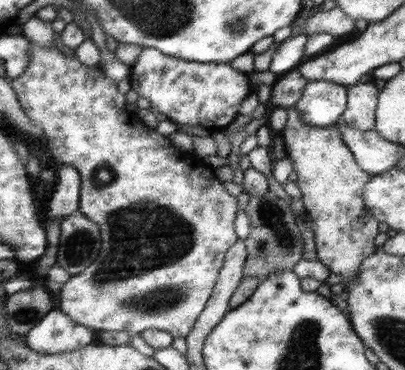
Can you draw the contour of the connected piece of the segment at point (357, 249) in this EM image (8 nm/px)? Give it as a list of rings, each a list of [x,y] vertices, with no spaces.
[[[295,107],[286,108],[288,112],[287,124],[282,132],[287,155],[291,159],[293,171],[297,174],[297,185],[302,193],[301,200],[305,205],[306,217],[313,223],[312,231],[315,236],[315,251],[317,260],[326,266],[331,274],[344,277],[344,283],[352,283],[360,271],[366,257],[378,251],[375,238],[380,233],[379,221],[372,217],[366,209],[364,196],[365,185],[373,176],[357,164],[352,150],[342,141],[340,129],[337,126],[328,129],[310,126],[301,120],[301,114]]]

